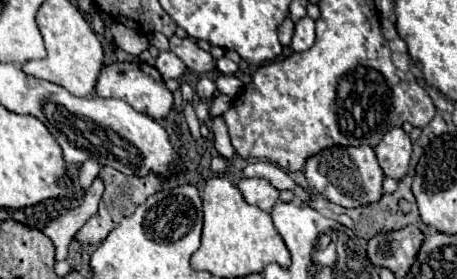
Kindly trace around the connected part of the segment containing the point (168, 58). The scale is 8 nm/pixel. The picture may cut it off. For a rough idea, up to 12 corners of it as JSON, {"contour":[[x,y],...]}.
{"contour":[[161,52],[155,68],[165,80],[179,78],[185,64],[173,52]]}

